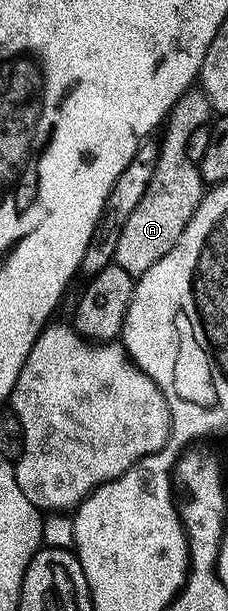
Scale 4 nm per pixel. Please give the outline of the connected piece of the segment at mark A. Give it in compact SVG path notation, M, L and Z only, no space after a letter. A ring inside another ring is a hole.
M190 90L180 96L171 105L167 119L164 121L165 133L159 136L161 149L155 162L155 174L151 174L151 182L147 186L147 194L135 206L131 218L123 226L123 234L119 234L119 246L115 246L114 264L123 266L127 274L135 278L151 270L163 254L167 254L179 242L187 222L195 214L201 197L207 191L207 185L201 179L201 169L187 154L187 142L195 130L206 127L211 120L209 99L200 90Z

